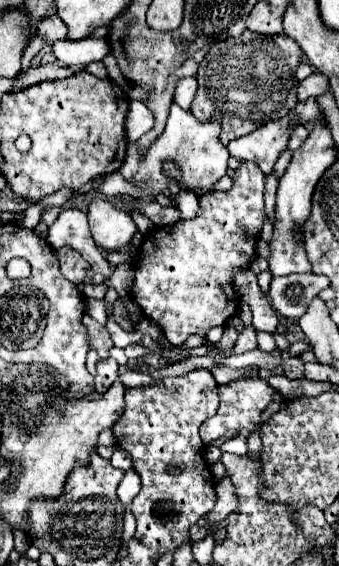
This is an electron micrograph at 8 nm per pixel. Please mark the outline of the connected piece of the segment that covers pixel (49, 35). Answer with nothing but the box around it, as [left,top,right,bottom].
[38,16,66,46]

